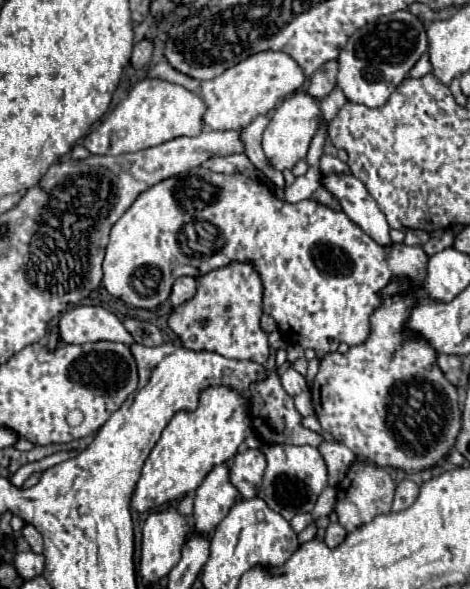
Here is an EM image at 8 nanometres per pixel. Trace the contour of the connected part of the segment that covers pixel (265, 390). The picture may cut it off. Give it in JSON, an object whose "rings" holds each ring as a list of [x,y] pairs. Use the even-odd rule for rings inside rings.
{"rings":[[[269,373],[263,381],[251,383],[249,391],[251,391],[251,409],[249,409],[251,425],[259,433],[263,443],[267,445],[289,443],[289,445],[311,445],[311,447],[319,447],[323,443],[321,433],[315,433],[301,425],[301,415],[293,405],[293,397],[283,391],[277,373]]]}

